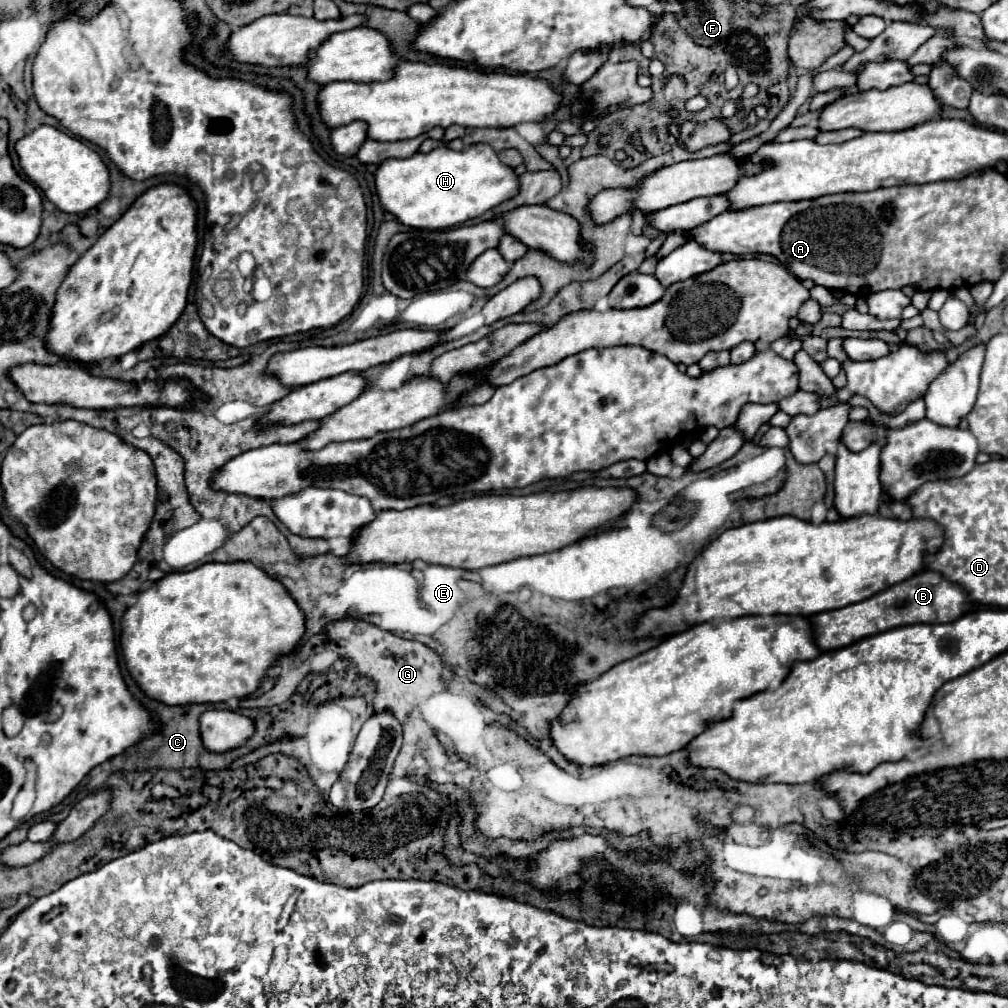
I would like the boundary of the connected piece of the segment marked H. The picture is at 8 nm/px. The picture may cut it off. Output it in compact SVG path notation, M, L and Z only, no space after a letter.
M475 143L463 151L453 151L439 145L431 153L415 153L409 159L387 159L375 173L375 187L383 209L393 213L403 225L415 229L449 229L515 197L519 193L519 177L511 167L499 161L497 153L487 143Z

